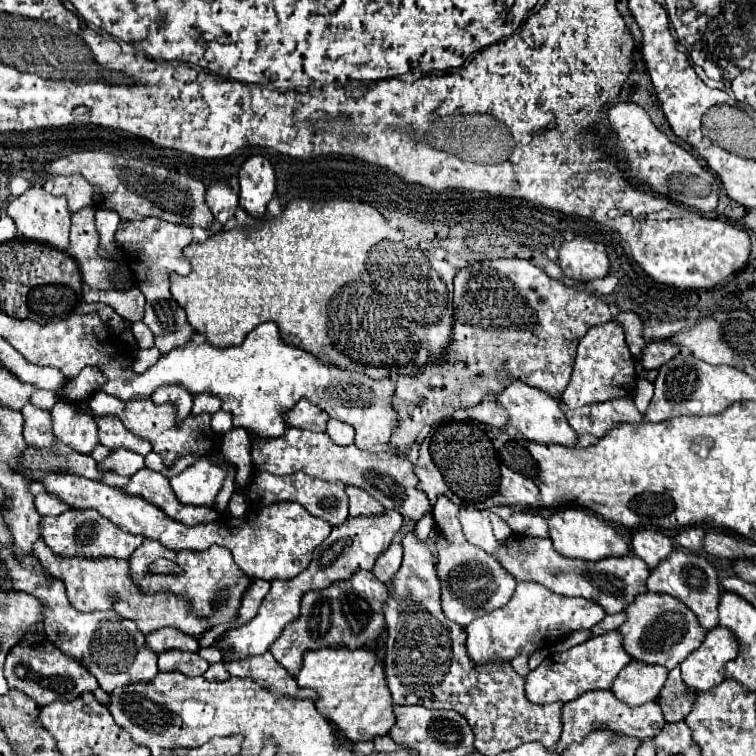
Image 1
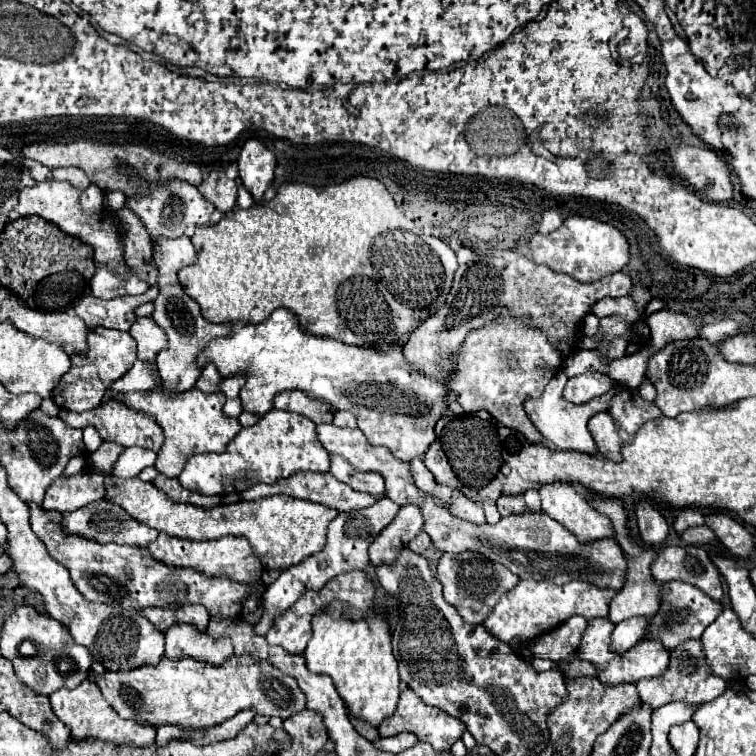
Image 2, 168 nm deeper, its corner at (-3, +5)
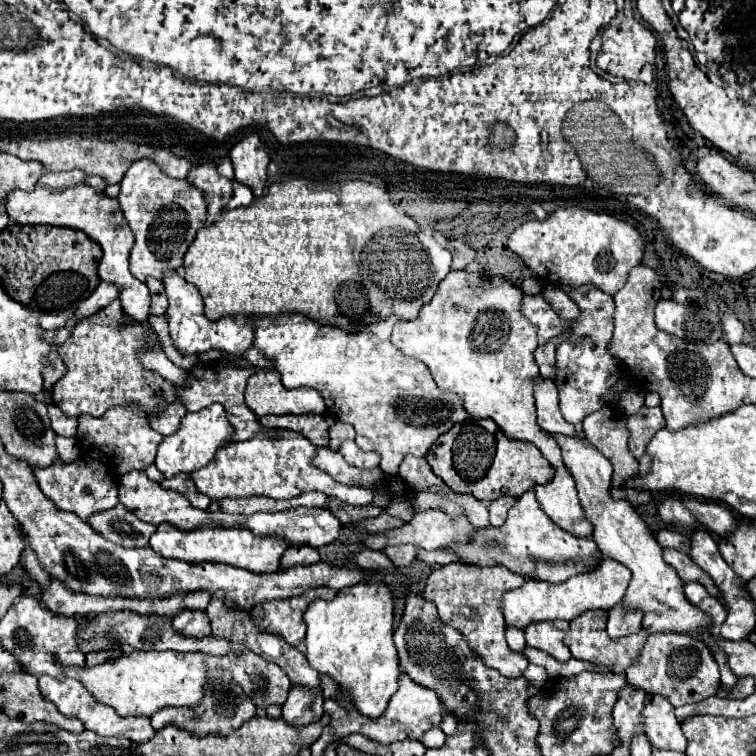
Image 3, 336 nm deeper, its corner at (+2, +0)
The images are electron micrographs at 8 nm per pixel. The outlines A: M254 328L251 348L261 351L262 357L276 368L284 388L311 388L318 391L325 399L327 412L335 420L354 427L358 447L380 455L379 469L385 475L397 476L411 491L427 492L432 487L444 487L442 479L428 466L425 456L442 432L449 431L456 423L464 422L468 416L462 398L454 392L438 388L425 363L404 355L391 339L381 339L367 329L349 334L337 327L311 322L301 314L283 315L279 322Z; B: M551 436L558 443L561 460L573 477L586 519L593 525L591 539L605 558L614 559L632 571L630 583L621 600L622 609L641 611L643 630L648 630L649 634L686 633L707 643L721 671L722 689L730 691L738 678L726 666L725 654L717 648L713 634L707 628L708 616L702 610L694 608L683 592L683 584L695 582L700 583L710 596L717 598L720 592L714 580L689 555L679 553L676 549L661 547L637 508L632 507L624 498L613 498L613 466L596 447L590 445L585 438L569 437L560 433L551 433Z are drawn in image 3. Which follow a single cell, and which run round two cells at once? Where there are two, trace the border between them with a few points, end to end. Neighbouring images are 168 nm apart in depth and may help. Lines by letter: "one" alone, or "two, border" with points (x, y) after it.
A: two, border (424, 457), (408, 455), (399, 464), (397, 475)
B: two, border (663, 548), (662, 558), (673, 568), (683, 583)

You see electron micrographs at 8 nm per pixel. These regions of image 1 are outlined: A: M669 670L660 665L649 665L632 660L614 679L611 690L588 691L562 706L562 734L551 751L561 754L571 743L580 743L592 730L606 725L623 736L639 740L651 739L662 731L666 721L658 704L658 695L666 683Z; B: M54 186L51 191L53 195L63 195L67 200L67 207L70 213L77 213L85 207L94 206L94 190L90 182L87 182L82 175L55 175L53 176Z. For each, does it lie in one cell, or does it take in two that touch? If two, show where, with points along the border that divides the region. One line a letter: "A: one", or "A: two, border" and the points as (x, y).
A: two, border (611, 690), (613, 694), (630, 706), (638, 706), (656, 700)
B: one

